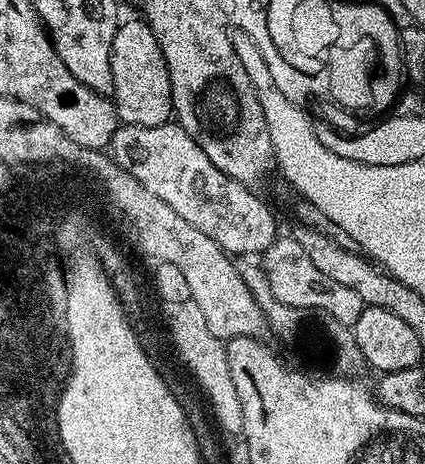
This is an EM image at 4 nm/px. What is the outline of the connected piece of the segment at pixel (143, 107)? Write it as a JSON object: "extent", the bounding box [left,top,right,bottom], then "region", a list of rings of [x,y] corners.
{"extent":[110,18,173,126],"region":[[[143,18],[128,20],[119,25],[114,34],[114,46],[110,54],[110,70],[114,72],[114,90],[111,99],[116,106],[120,124],[134,126],[162,126],[173,119],[170,70],[154,38],[154,30]]]}

